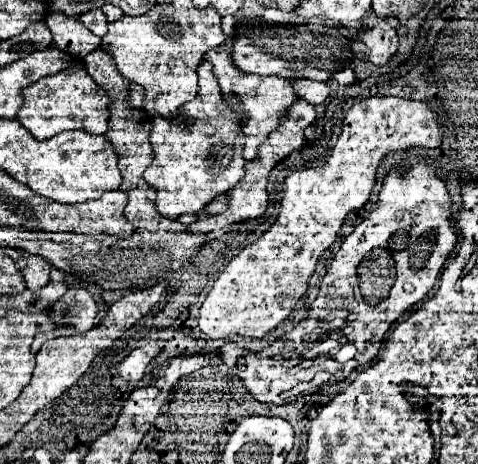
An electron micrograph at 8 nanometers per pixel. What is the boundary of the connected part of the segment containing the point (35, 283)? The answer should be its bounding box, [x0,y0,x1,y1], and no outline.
[21,254,51,292]

